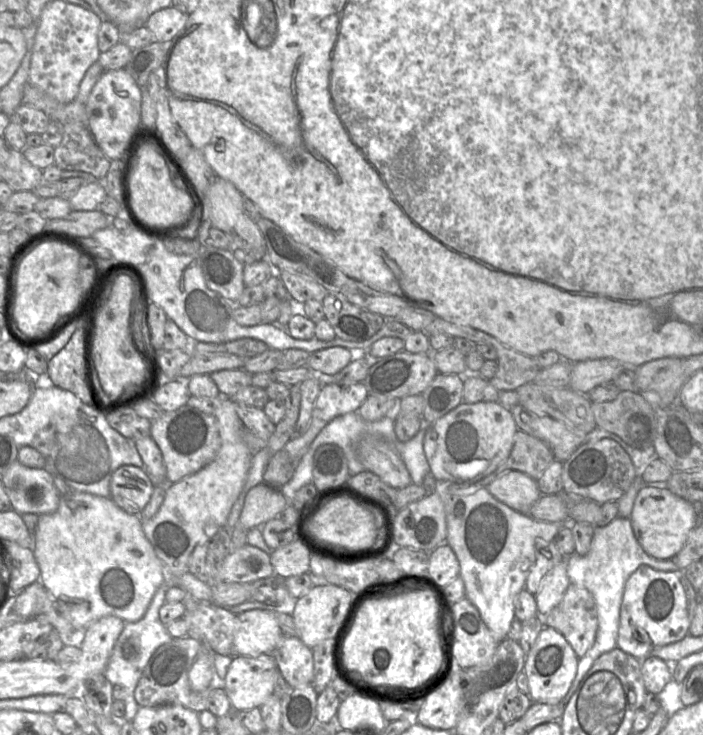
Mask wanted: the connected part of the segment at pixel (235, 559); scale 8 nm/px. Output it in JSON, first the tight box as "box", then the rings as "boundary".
{"box":[214,544,274,583],"boundary":[[[246,544],[239,549],[234,549],[224,559],[214,581],[252,583],[274,574],[270,555]]]}

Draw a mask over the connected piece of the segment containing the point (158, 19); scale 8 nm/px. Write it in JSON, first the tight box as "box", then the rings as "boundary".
{"box":[145,6,188,43],"boundary":[[[169,6],[152,13],[145,26],[154,34],[156,41],[170,43],[185,27],[187,18],[188,14]]]}

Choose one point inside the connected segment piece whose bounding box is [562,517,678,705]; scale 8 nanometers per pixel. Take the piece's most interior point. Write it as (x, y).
(615, 553)

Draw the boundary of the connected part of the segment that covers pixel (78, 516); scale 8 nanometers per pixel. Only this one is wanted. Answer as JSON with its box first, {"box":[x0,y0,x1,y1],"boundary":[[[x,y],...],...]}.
{"box":[33,491,165,629],"boundary":[[[72,491],[60,498],[59,506],[53,513],[41,514],[33,534],[33,554],[40,569],[39,581],[46,588],[51,597],[56,600],[61,611],[76,629],[86,629],[93,621],[104,616],[117,616],[125,622],[136,622],[141,619],[165,578],[165,566],[156,556],[154,549],[145,536],[139,515],[128,514],[119,508],[110,497],[98,496],[86,492]]]}

